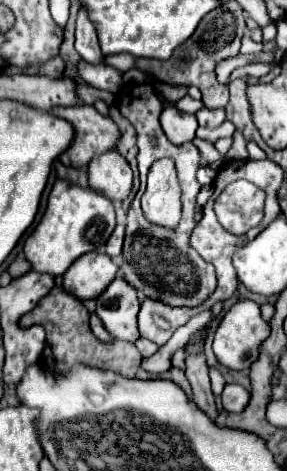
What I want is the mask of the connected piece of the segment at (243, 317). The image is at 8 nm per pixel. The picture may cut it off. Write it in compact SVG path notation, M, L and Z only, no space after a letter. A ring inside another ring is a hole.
M238 301L234 303L224 317L220 319L220 325L216 327L216 335L214 335L214 353L218 357L218 361L228 367L228 369L248 369L256 357L260 355L260 345L262 341L268 337L270 333L270 325L262 319L260 315L260 307L254 301Z

